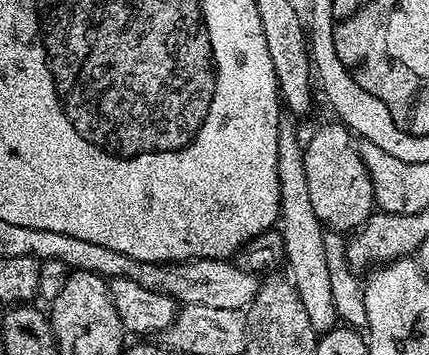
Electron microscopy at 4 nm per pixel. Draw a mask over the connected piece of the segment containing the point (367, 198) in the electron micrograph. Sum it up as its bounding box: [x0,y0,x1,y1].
[304,121,375,233]

